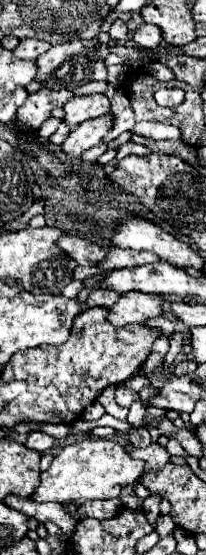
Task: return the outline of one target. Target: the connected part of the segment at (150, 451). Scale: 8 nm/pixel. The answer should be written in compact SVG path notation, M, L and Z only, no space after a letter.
M153 443L153 445L145 447L145 449L131 449L129 455L131 455L133 459L141 459L141 461L145 461L145 469L143 469L143 473L159 471L159 469L165 467L165 463L169 463L169 459L171 459L171 455L169 455L159 443Z

